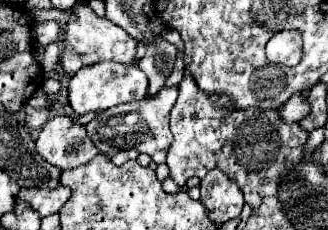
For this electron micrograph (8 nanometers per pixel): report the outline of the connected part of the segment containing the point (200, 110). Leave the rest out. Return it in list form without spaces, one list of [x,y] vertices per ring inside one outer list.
[[[184,76],[178,84],[180,96],[170,114],[170,128],[174,140],[168,148],[170,178],[184,186],[190,176],[204,178],[208,170],[220,168],[226,176],[238,182],[246,204],[256,210],[262,196],[276,196],[284,176],[288,176],[302,158],[308,132],[298,122],[284,122],[278,110],[232,110],[226,98],[212,100],[204,96],[192,76]]]

